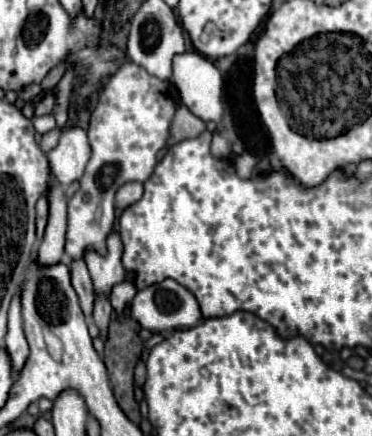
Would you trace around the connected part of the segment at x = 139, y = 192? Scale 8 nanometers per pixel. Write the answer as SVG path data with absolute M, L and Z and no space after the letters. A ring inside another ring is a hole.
M127 182L127 184L123 184L123 186L119 188L115 206L117 206L119 210L125 210L127 206L135 204L141 196L143 196L143 184L141 184L141 182Z

